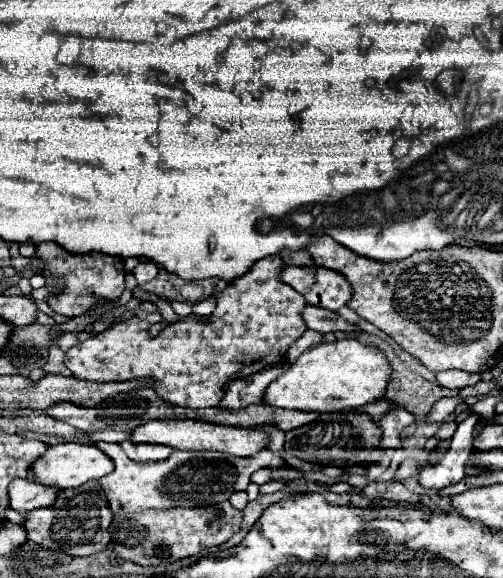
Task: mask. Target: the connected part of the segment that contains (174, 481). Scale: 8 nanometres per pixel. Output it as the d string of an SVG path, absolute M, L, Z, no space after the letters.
M95 443L115 465L115 469L99 479L107 505L113 515L137 513L143 509L171 507L205 507L231 497L235 491L245 491L249 477L263 467L285 467L283 459L271 451L261 451L251 457L235 457L229 453L185 453L173 451L169 459L157 463L135 463L123 455L117 443Z

